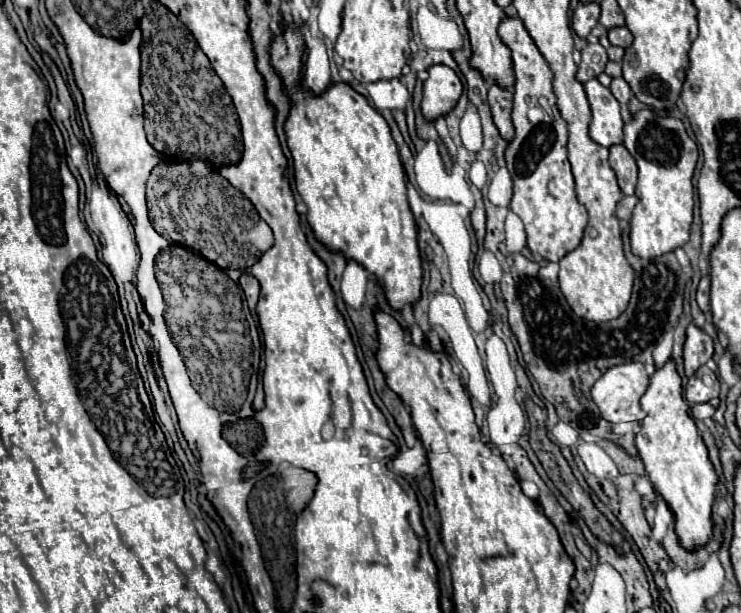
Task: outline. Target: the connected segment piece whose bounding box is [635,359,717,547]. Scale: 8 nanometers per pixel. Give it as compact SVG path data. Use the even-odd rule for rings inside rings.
M669 359L651 375L649 389L641 397L641 409L647 417L635 437L639 457L649 473L657 495L661 495L675 513L675 529L683 547L707 543L711 539L711 505L715 499L717 473L709 459L709 451L689 415L689 405L683 399L681 377L675 361Z

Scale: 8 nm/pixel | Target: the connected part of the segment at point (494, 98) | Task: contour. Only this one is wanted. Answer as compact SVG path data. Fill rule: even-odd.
M491 85L489 87L489 105L493 111L493 121L505 141L511 141L515 135L515 127L511 121L511 111L513 111L513 89L511 87L501 87L501 85Z

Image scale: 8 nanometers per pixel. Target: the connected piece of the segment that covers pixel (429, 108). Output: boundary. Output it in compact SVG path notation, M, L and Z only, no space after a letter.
M431 65L429 77L423 83L423 115L429 121L445 115L459 99L463 91L461 79L457 73L447 65Z

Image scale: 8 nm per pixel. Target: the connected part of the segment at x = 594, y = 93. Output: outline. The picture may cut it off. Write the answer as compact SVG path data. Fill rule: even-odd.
M597 79L585 83L585 93L591 105L591 125L589 135L595 143L603 147L613 147L623 143L623 121L619 115L619 101L611 95L607 87L603 87Z

